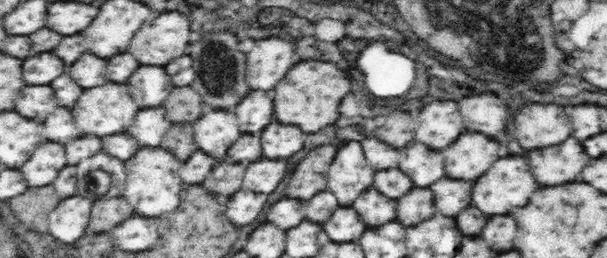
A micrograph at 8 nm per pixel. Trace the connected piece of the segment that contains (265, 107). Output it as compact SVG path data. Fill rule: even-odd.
M252 91L242 99L236 107L236 115L240 121L240 131L256 133L272 123L272 101L274 91Z

